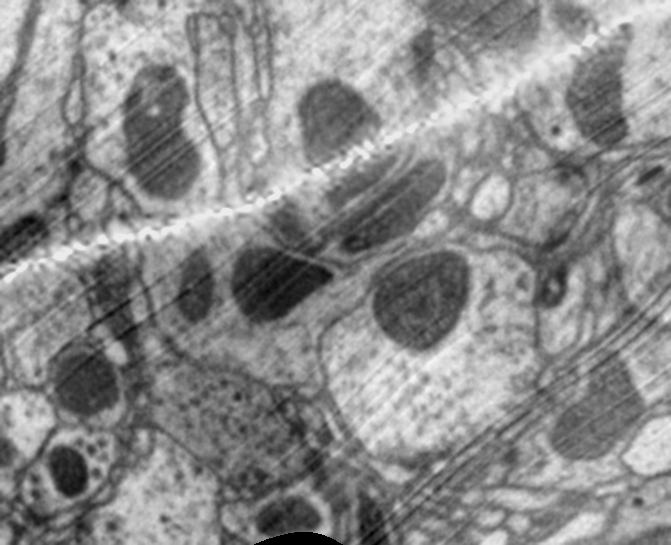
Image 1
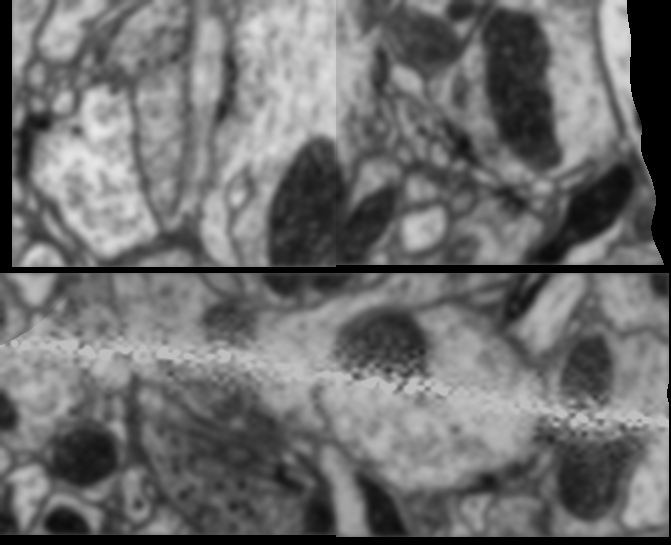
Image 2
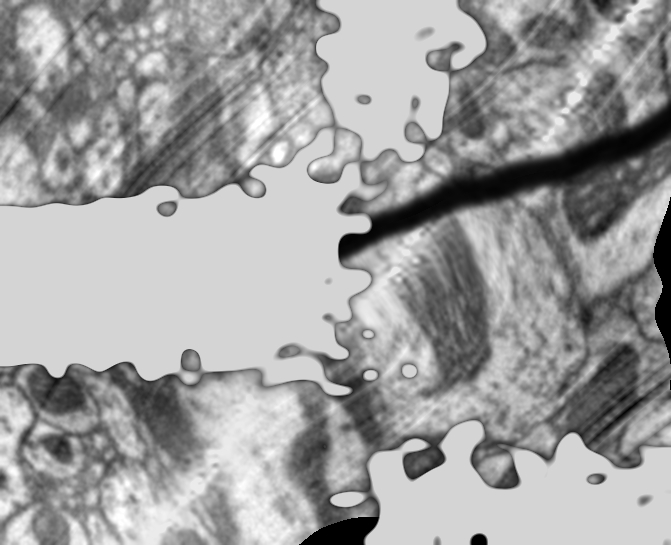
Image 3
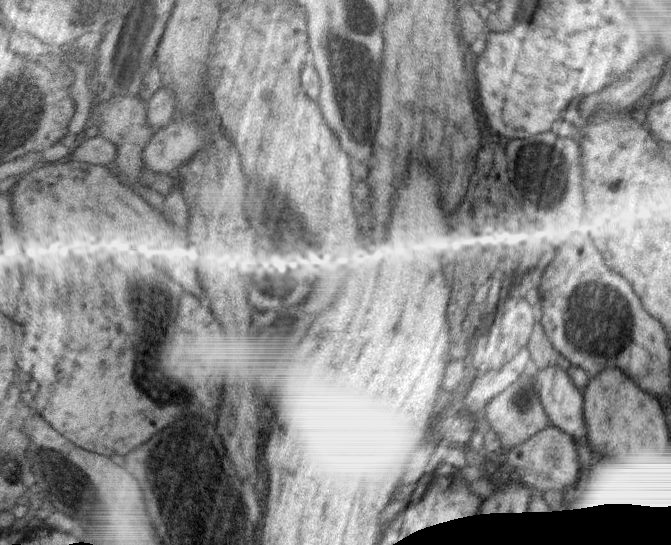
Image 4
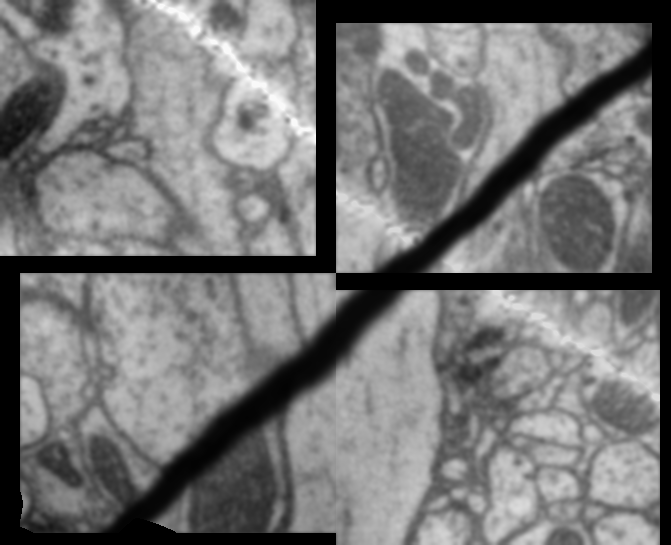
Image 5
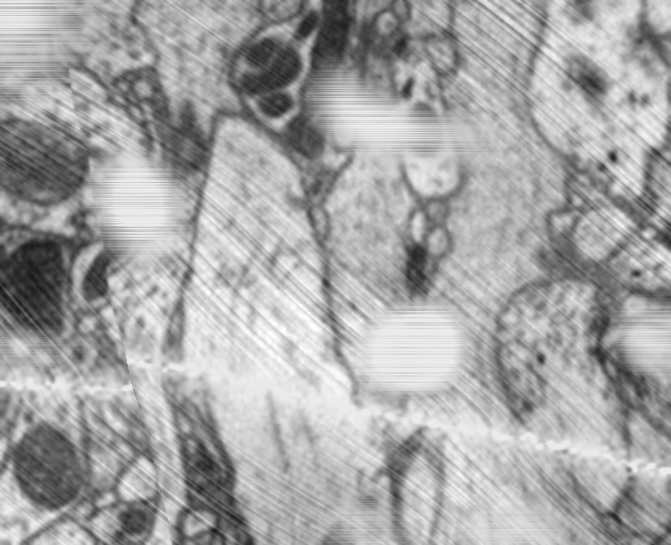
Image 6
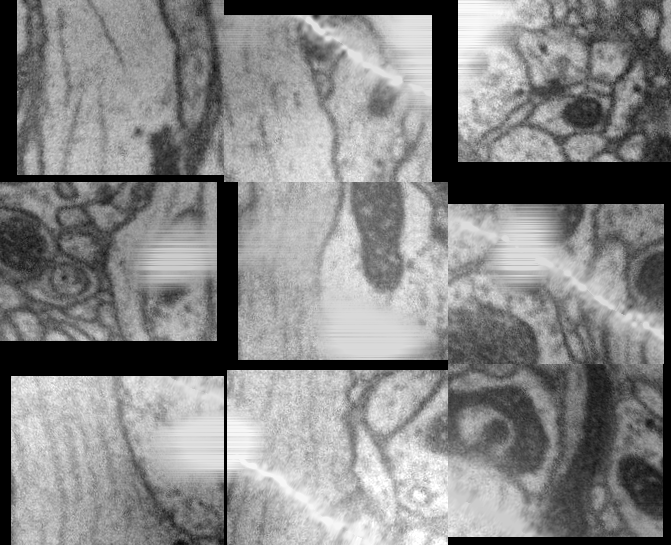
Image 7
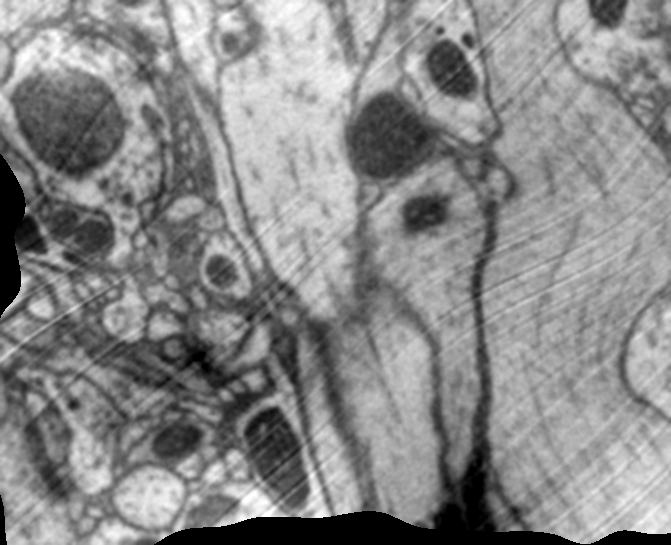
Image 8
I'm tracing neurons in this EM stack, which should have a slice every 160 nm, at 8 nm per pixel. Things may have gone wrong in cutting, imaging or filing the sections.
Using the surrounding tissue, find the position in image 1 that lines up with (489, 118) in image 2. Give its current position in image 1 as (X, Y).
(564, 91)

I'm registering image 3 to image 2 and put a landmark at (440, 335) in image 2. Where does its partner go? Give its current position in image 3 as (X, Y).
(476, 224)

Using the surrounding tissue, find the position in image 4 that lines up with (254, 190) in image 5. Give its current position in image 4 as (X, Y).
(200, 187)

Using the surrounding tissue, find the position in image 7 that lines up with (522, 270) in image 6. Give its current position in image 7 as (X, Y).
(308, 465)

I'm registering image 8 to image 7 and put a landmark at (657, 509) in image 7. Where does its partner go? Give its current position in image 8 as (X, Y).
(467, 100)

